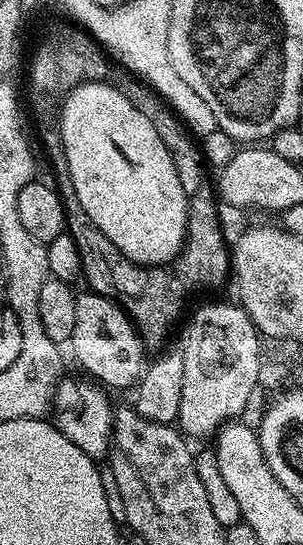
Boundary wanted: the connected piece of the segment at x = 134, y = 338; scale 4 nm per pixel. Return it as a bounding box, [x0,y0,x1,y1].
[69,292,145,390]

